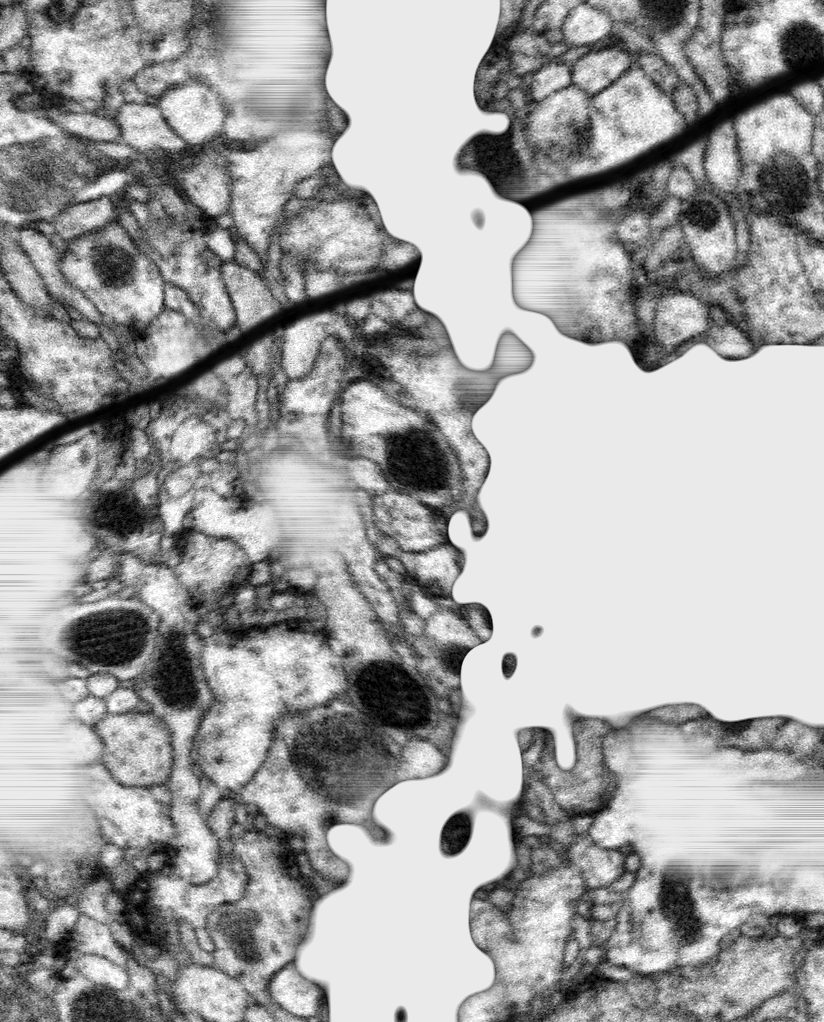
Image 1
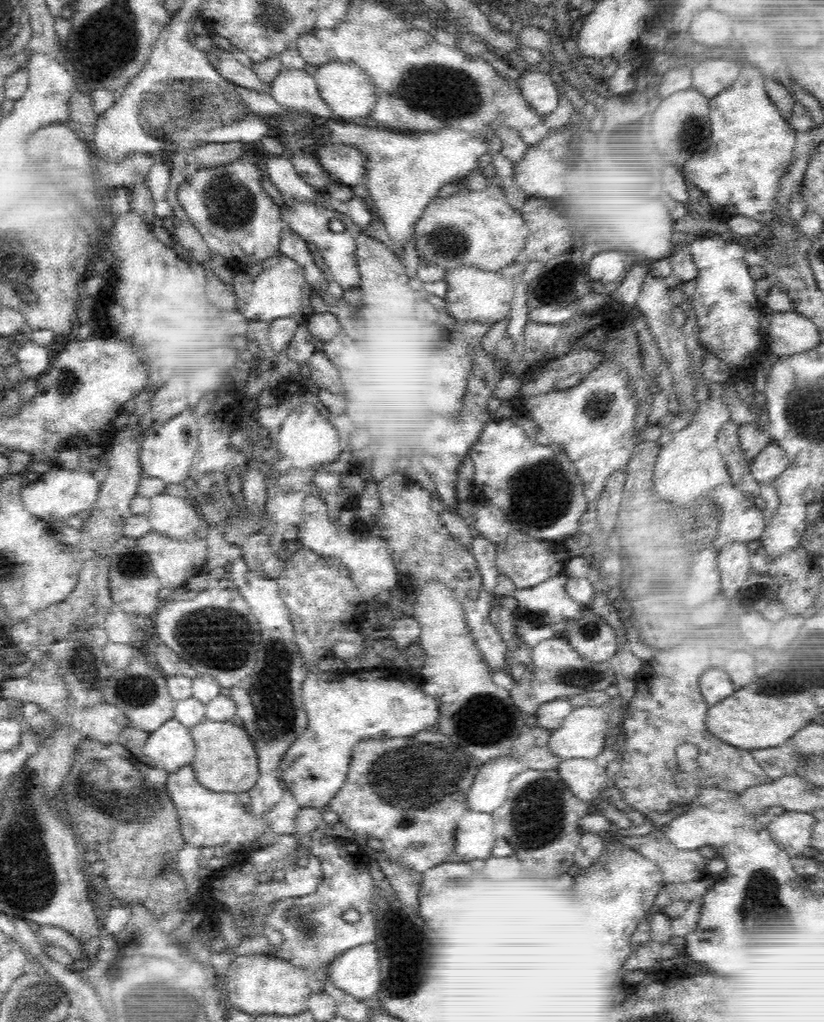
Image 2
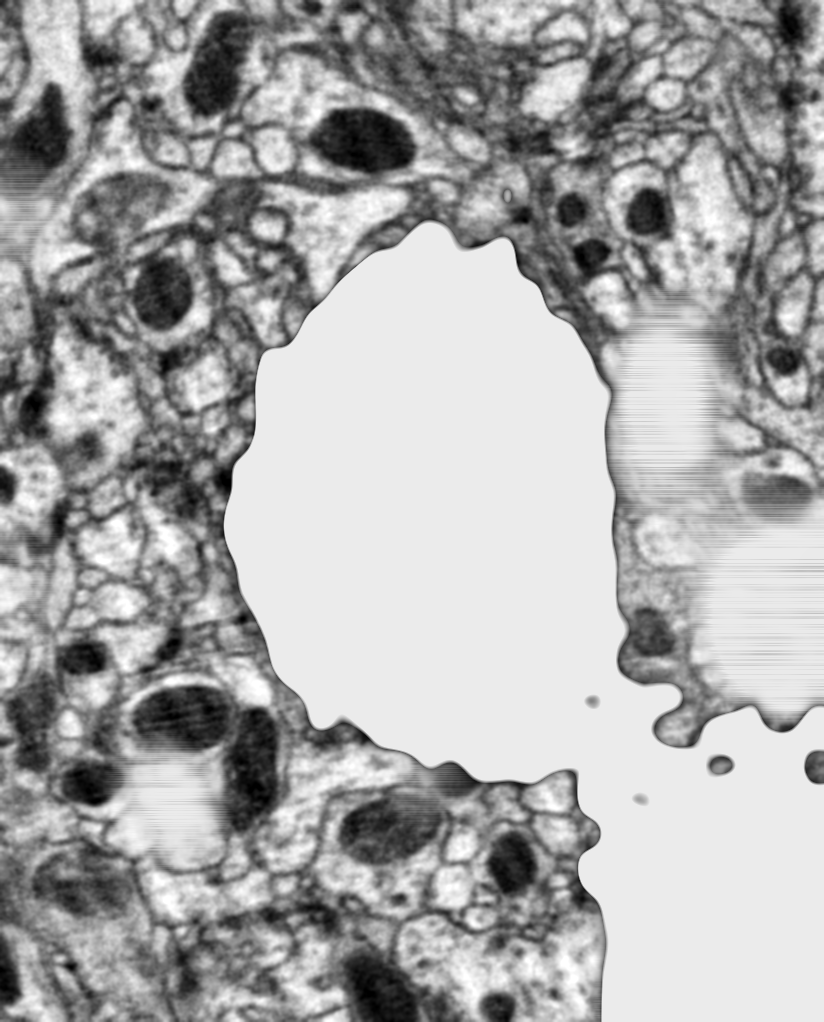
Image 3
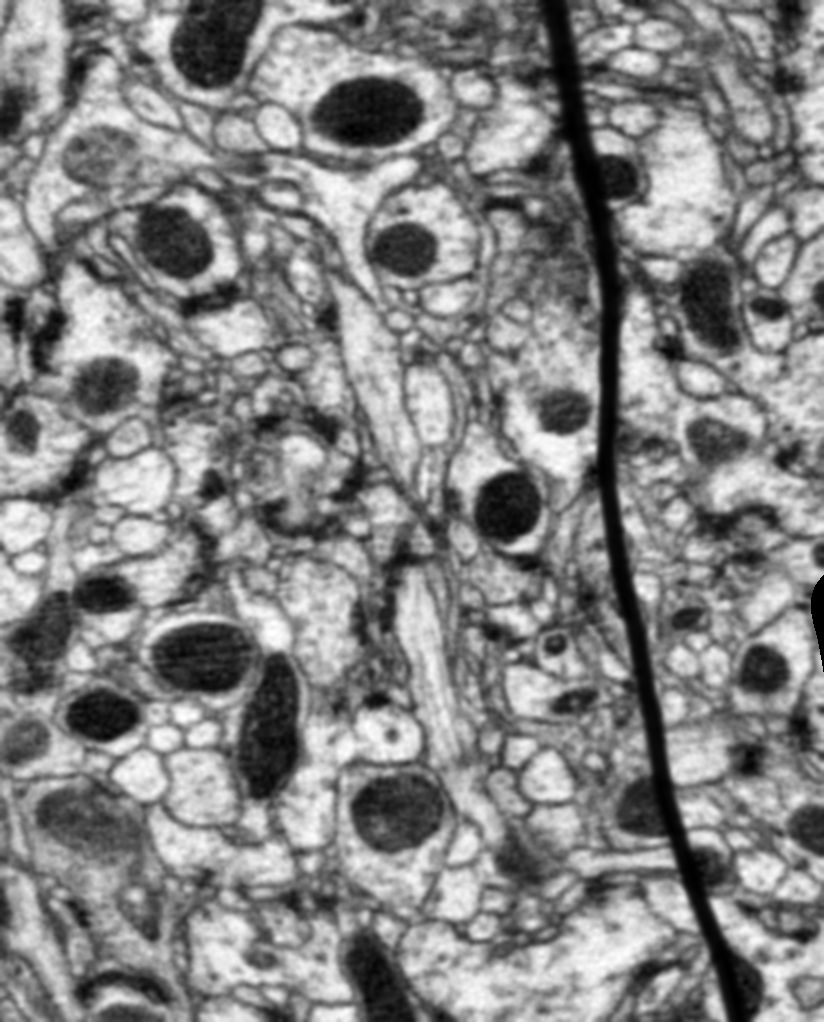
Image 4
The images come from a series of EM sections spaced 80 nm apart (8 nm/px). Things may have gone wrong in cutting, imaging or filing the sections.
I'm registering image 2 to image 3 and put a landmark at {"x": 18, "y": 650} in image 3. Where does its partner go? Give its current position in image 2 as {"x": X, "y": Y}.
{"x": 73, "y": 554}

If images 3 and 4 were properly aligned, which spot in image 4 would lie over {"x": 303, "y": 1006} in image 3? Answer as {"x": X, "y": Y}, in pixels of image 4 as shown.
{"x": 315, "y": 997}

